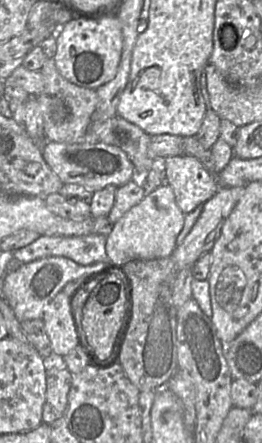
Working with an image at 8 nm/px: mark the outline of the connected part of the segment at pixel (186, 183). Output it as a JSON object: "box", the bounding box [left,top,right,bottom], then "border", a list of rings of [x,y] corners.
{"box":[164,156,218,214],"border":[[[168,156],[164,160],[165,183],[173,189],[176,204],[187,214],[204,204],[218,191],[214,176],[193,156]]]}

